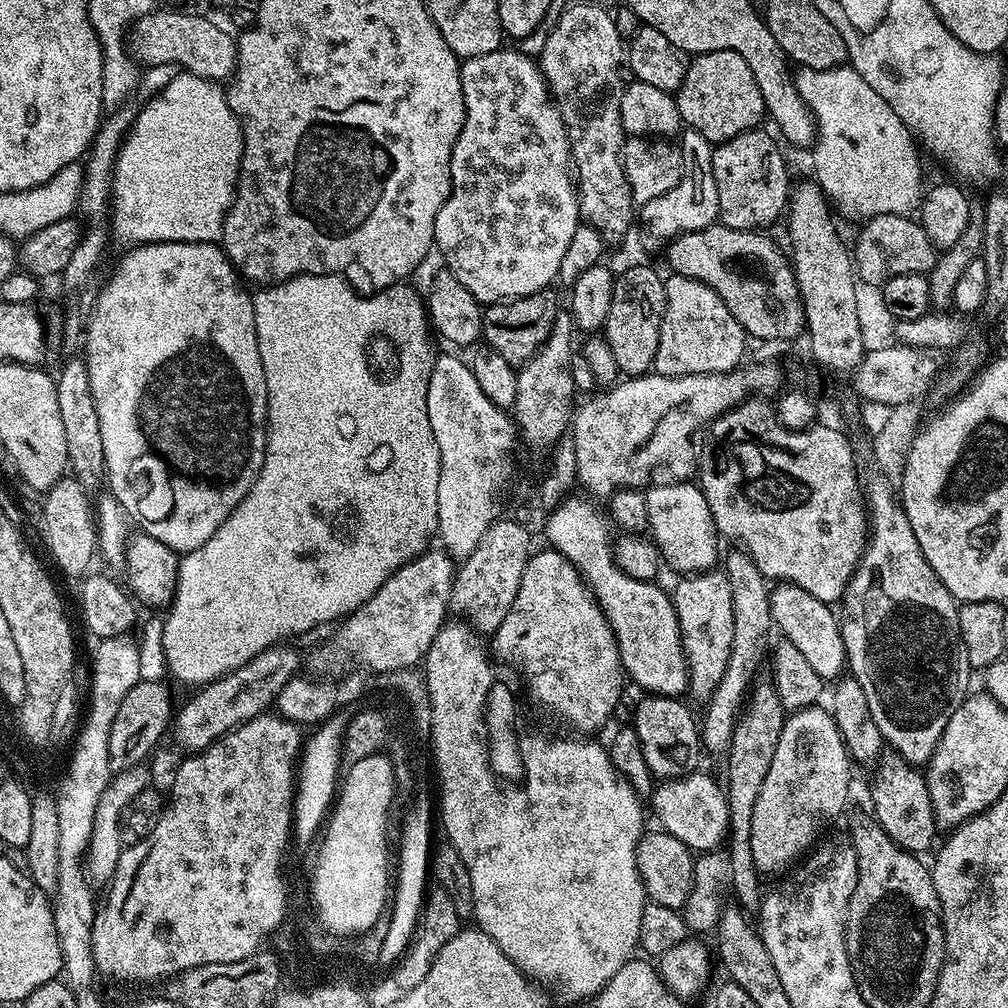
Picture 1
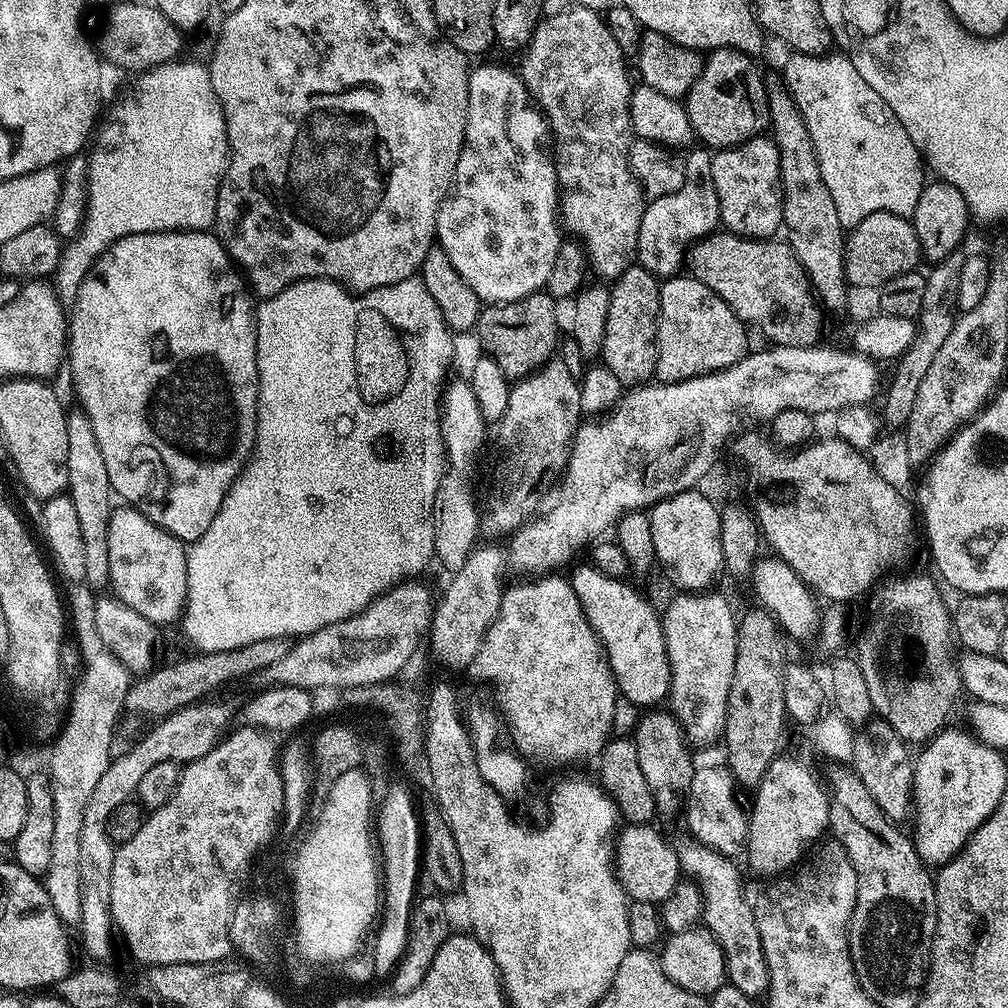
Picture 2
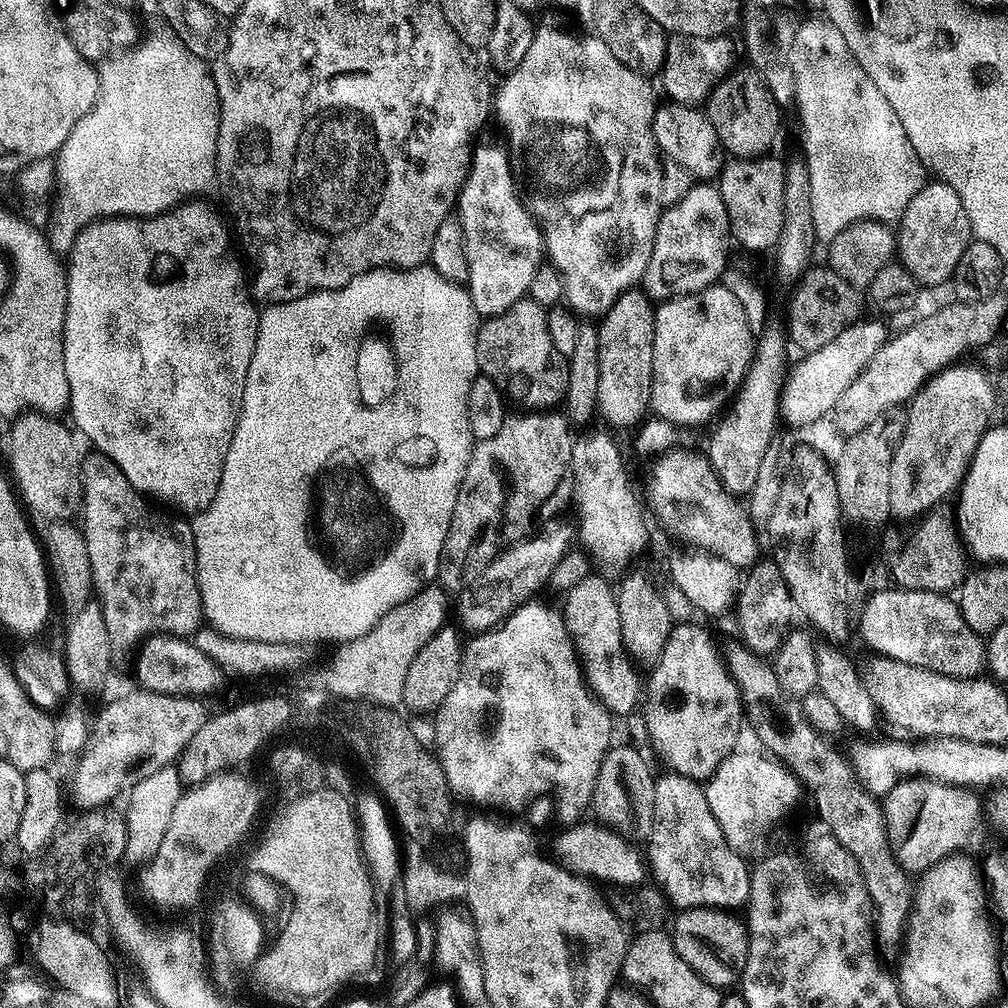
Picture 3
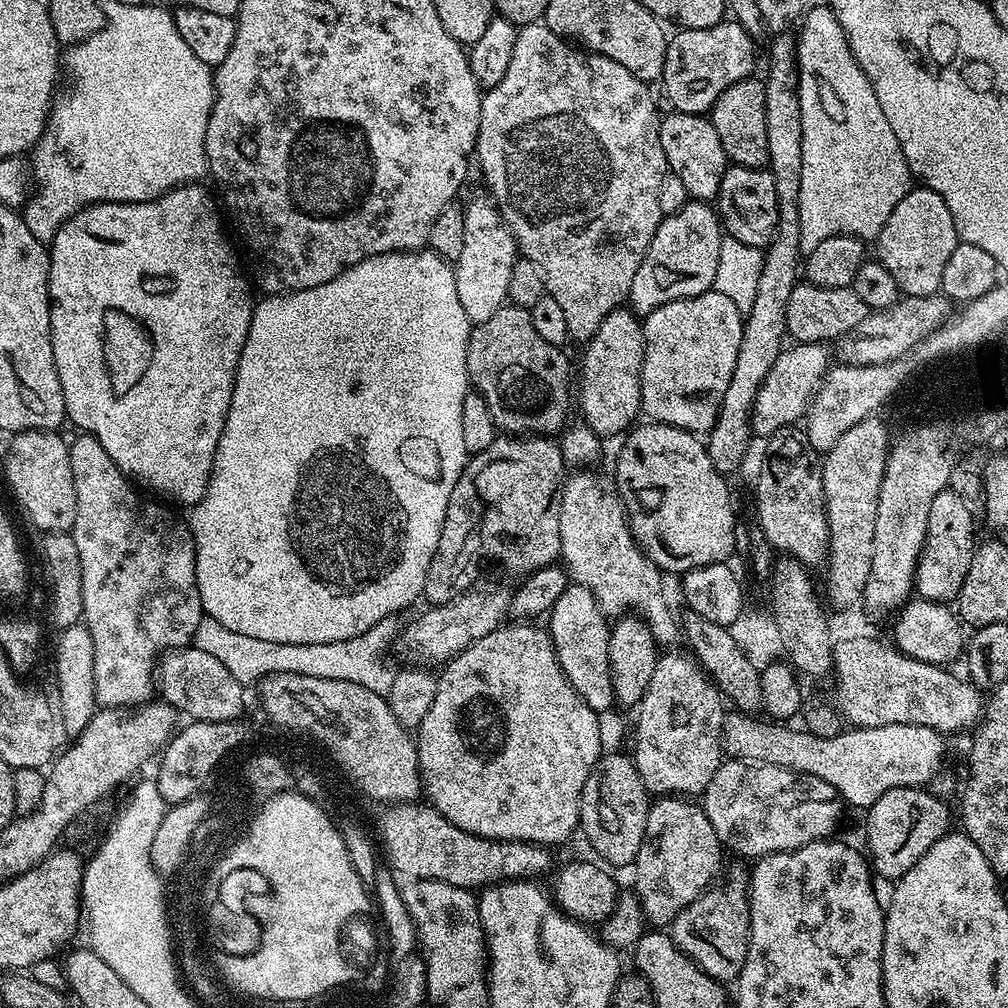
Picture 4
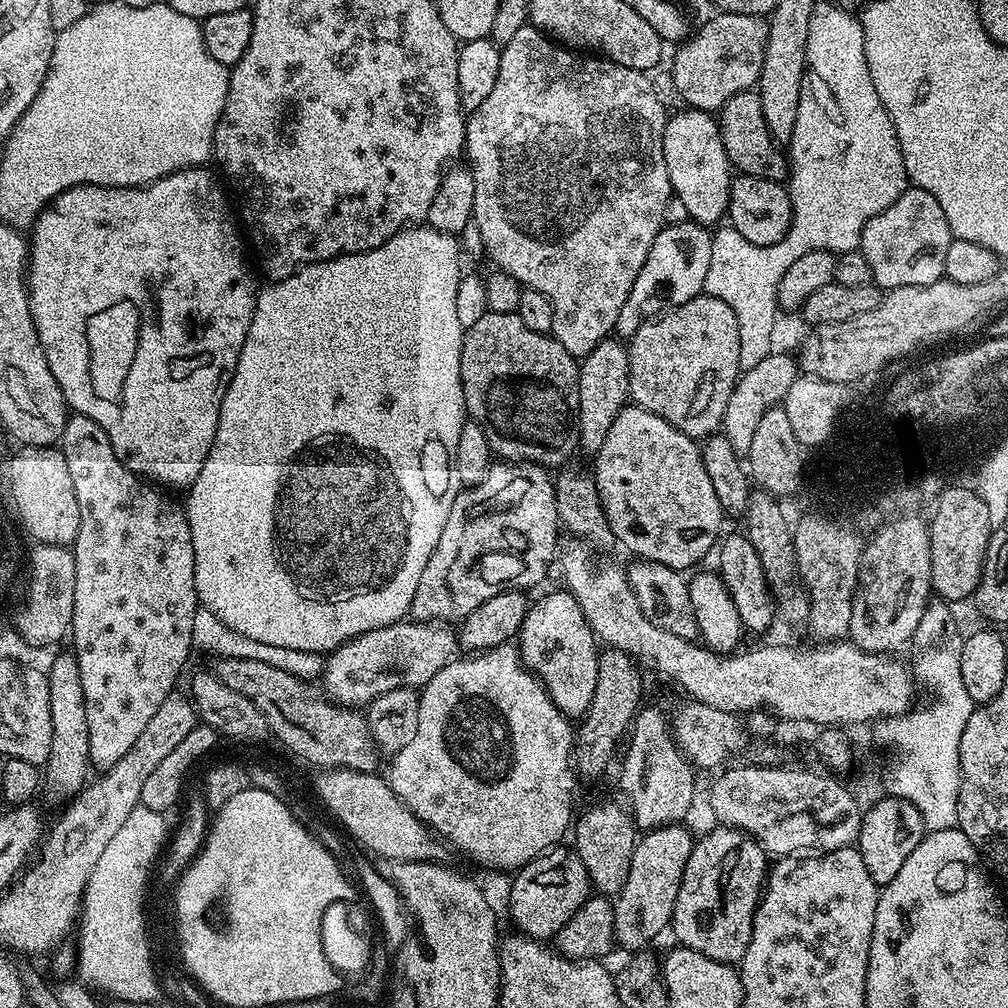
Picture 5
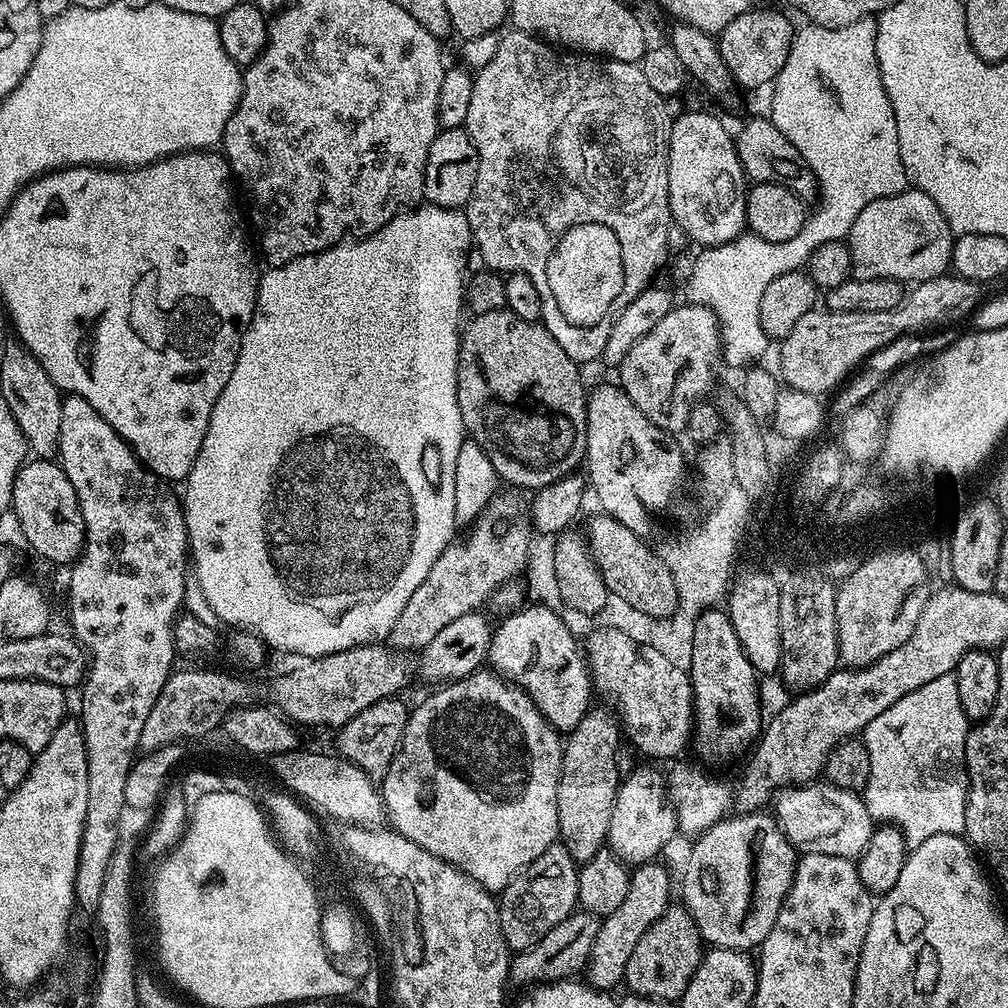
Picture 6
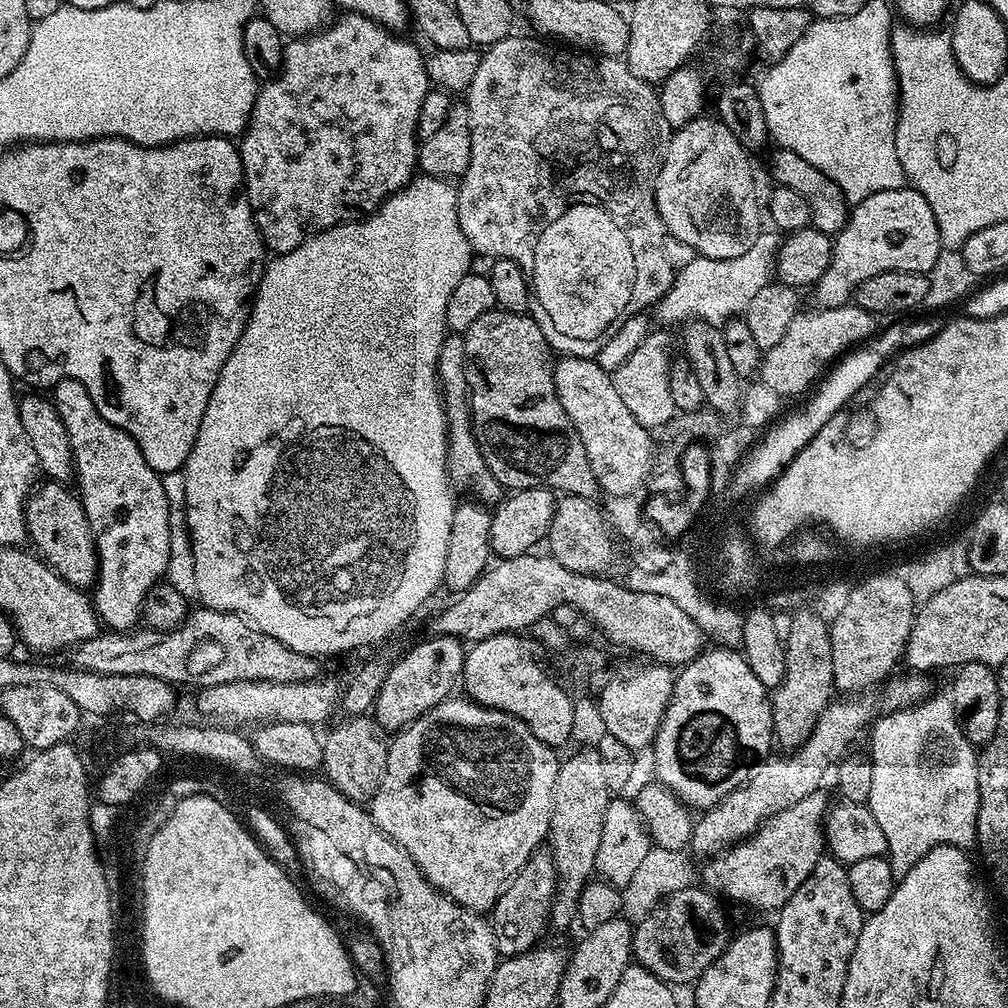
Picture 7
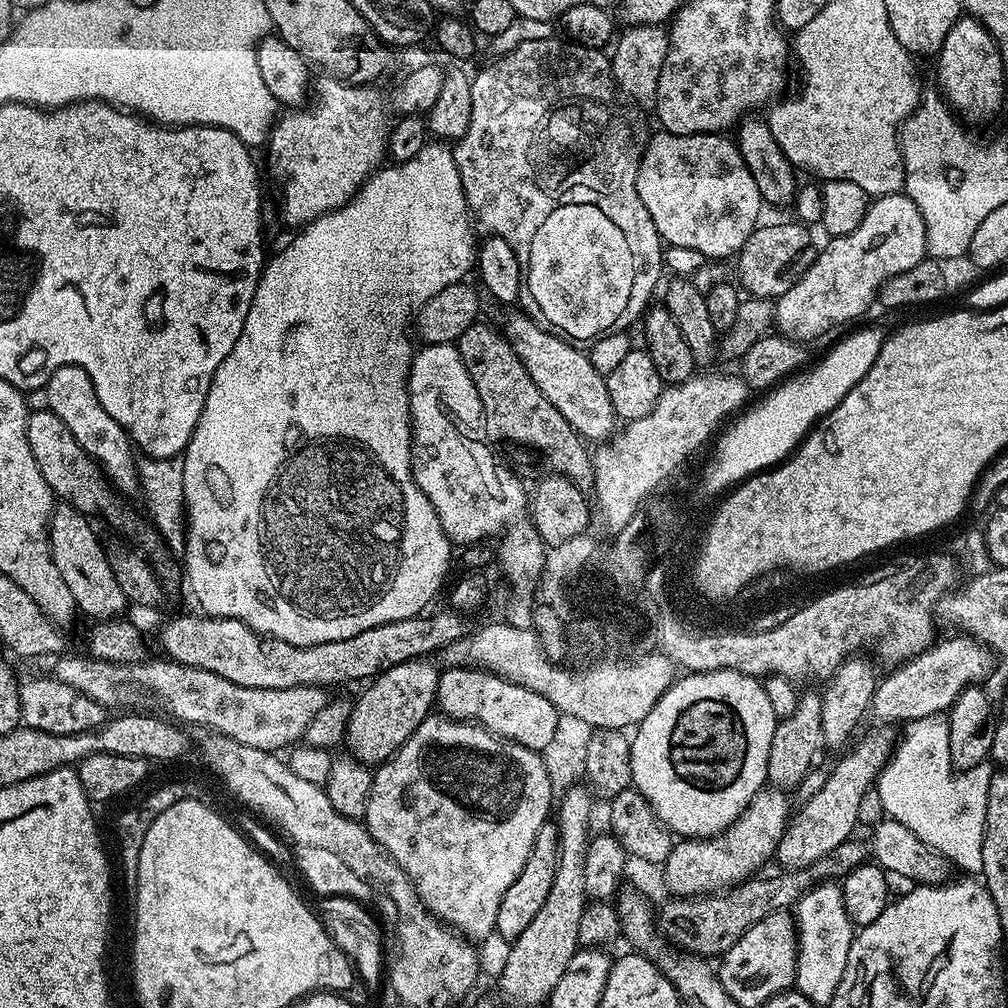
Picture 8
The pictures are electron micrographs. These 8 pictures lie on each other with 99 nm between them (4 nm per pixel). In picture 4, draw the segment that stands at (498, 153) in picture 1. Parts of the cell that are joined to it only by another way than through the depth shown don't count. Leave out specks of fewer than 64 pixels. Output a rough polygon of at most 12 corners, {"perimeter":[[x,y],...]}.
{"perimeter":[[491,199],[464,208],[454,261],[473,325],[505,307],[518,259]]}

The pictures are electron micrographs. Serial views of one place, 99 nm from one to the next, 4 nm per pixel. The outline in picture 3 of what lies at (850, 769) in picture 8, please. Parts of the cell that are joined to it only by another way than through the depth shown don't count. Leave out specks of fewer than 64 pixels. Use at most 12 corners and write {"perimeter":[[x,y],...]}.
{"perimeter":[[690,908],[670,924],[678,958],[710,986],[739,981],[735,915]]}

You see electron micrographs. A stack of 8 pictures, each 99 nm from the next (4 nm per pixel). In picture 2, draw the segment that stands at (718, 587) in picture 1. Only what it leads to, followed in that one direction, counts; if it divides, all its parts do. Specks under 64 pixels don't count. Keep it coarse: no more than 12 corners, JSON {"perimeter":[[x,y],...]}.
{"perimeter":[[712,591],[662,612],[666,704],[693,745],[723,737],[738,616]]}

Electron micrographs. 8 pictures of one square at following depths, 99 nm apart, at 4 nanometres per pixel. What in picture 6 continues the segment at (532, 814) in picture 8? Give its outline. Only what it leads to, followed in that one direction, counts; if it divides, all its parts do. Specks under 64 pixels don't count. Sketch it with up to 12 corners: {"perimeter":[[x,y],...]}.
{"perimeter":[[481,670],[411,709],[391,831],[493,894],[557,843],[562,736]]}

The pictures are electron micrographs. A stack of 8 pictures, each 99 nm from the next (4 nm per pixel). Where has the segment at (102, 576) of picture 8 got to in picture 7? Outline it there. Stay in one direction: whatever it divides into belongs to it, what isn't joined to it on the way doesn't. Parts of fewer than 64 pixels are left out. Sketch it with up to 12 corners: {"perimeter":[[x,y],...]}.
{"perimeter":[[42,484],[28,540],[63,580],[96,583],[96,541],[79,495]]}

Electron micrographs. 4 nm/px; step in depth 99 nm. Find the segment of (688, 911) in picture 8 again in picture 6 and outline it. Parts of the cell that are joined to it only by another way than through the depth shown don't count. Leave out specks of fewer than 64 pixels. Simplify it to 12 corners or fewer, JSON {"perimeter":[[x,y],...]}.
{"perimeter":[[669,905],[638,938],[623,985],[679,1001],[704,944]]}

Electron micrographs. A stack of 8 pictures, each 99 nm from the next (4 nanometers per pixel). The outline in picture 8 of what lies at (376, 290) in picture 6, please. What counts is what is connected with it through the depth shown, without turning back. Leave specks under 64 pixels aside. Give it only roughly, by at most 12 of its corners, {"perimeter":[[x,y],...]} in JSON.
{"perimeter":[[455,151],[265,263],[182,453],[209,616],[421,615],[416,313],[477,263]]}

